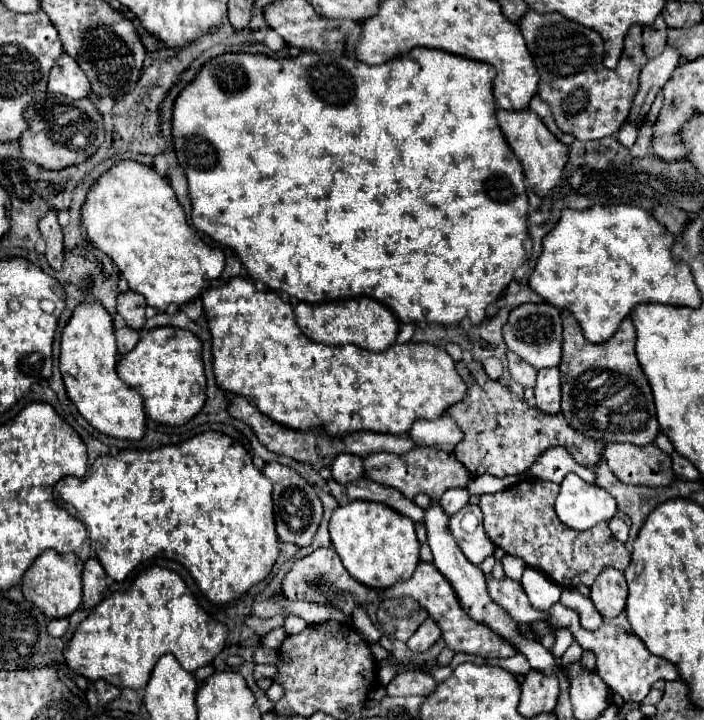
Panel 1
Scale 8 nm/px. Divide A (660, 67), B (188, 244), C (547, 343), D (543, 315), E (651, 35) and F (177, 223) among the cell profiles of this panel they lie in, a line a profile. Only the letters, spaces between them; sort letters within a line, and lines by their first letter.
A
B F
C D
E

